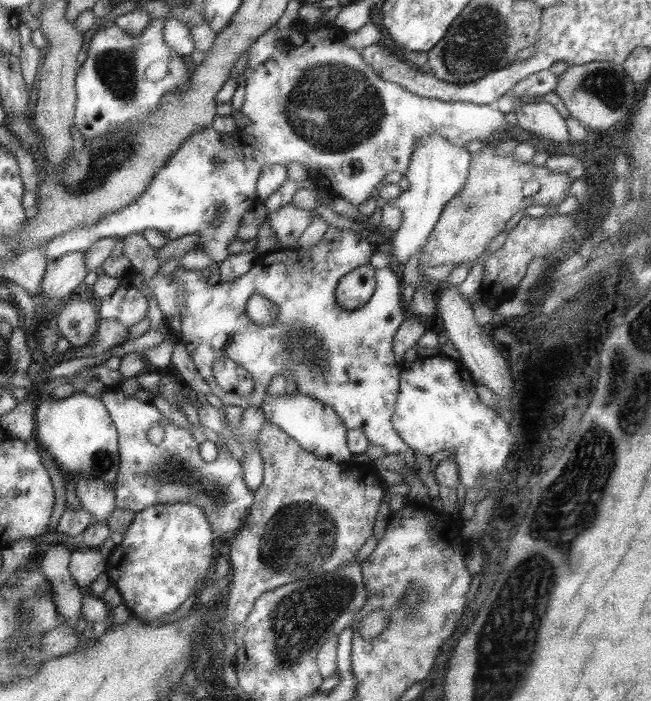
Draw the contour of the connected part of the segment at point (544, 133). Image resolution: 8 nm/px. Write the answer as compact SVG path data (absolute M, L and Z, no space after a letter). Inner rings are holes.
M541 99L515 103L512 111L518 120L518 126L534 134L534 140L548 140L554 144L568 144L571 138L567 129L567 120L558 110Z

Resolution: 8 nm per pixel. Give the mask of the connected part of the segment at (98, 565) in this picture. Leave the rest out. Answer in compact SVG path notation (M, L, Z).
M96 547L77 548L71 551L69 571L82 590L88 590L96 577L106 572L106 559Z

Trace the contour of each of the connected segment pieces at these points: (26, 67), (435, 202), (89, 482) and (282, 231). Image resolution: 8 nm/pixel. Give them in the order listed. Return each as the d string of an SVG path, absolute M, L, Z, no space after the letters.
M21 20L19 24L19 35L22 50L18 58L20 59L24 84L26 85L27 91L33 95L37 82L36 74L38 74L40 62L42 62L42 54L40 53L40 49L31 41L31 32L32 30Z
M427 134L417 142L404 174L410 187L395 199L387 200L388 205L397 206L402 211L402 222L390 240L391 259L396 262L396 266L404 266L410 256L414 256L426 244L444 205L464 188L471 158L468 149L454 146L448 138L442 138L439 134Z
M81 475L76 477L76 484L82 510L89 513L92 521L106 522L117 507L114 484Z
M292 204L281 206L278 210L267 214L267 221L276 238L281 244L281 250L296 249L298 238L312 222L315 212L298 208Z

